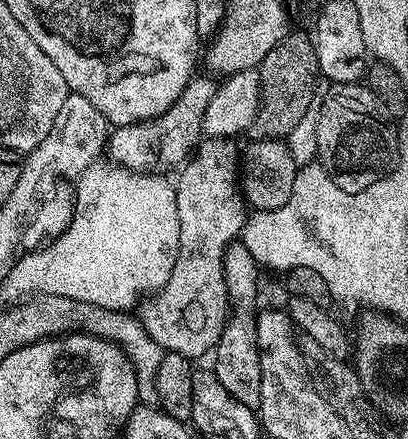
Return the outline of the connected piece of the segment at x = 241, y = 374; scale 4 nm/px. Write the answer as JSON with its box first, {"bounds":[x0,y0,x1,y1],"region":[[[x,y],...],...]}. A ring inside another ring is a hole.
{"bounds":[214,242,262,409],"region":[[[233,242],[224,252],[224,277],[228,287],[228,298],[244,312],[233,311],[225,324],[220,341],[214,349],[214,356],[220,359],[223,379],[246,407],[259,409],[262,394],[262,366],[260,365],[260,347],[256,341],[256,316],[248,313],[256,304],[256,287],[260,284],[261,265],[250,254],[243,242]]]}

